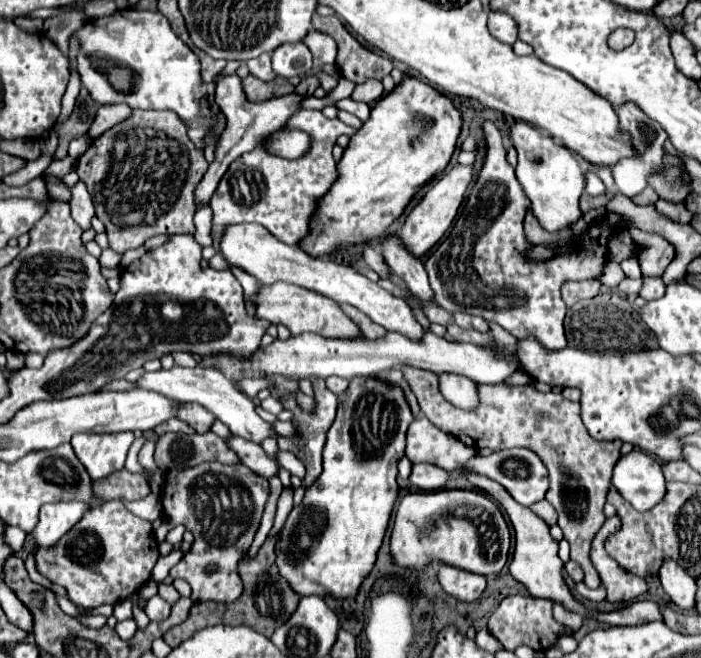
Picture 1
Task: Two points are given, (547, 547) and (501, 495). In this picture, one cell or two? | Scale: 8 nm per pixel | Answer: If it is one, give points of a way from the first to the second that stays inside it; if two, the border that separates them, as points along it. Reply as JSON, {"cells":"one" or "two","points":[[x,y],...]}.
{"cells":"one","points":[[527,521]]}

